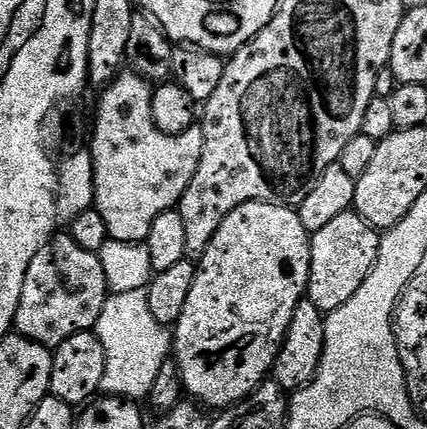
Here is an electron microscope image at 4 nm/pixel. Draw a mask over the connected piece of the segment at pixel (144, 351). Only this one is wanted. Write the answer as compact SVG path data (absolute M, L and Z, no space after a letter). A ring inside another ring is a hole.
M146 290L110 294L92 333L100 340L100 344L104 344L106 357L101 393L127 400L149 399L160 367L171 357L172 334L160 324L160 320L156 320L156 316L152 316Z

